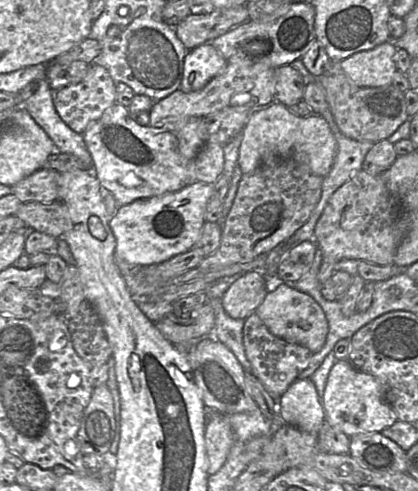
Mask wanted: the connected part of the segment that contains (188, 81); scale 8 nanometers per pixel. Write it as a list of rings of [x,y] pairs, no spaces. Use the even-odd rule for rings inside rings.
[[[210,43],[189,50],[184,58],[183,77],[179,90],[190,93],[204,88],[226,67],[227,60]]]

